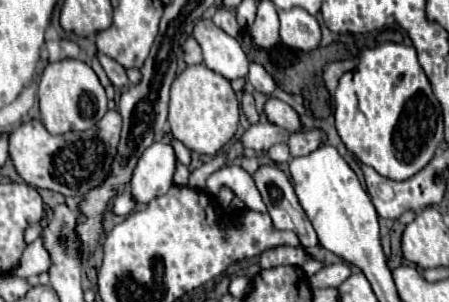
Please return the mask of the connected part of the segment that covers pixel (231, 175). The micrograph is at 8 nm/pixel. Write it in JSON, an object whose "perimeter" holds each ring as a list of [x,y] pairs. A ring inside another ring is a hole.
{"perimeter":[[[228,166],[228,168],[222,168],[218,172],[214,172],[208,180],[206,180],[206,190],[210,194],[218,194],[218,190],[222,186],[228,186],[232,188],[232,192],[244,200],[246,208],[252,208],[252,210],[258,210],[258,212],[266,212],[266,206],[264,202],[260,200],[260,194],[256,192],[256,186],[252,184],[252,176],[238,168],[238,166]]]}

